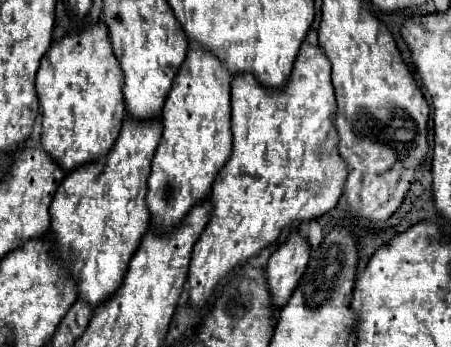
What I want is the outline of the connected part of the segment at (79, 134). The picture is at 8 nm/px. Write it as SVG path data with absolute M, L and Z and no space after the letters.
M103 22L63 36L59 42L53 42L41 58L37 70L37 94L43 108L41 146L67 172L111 150L125 118L121 86L123 70L113 54L109 30Z

